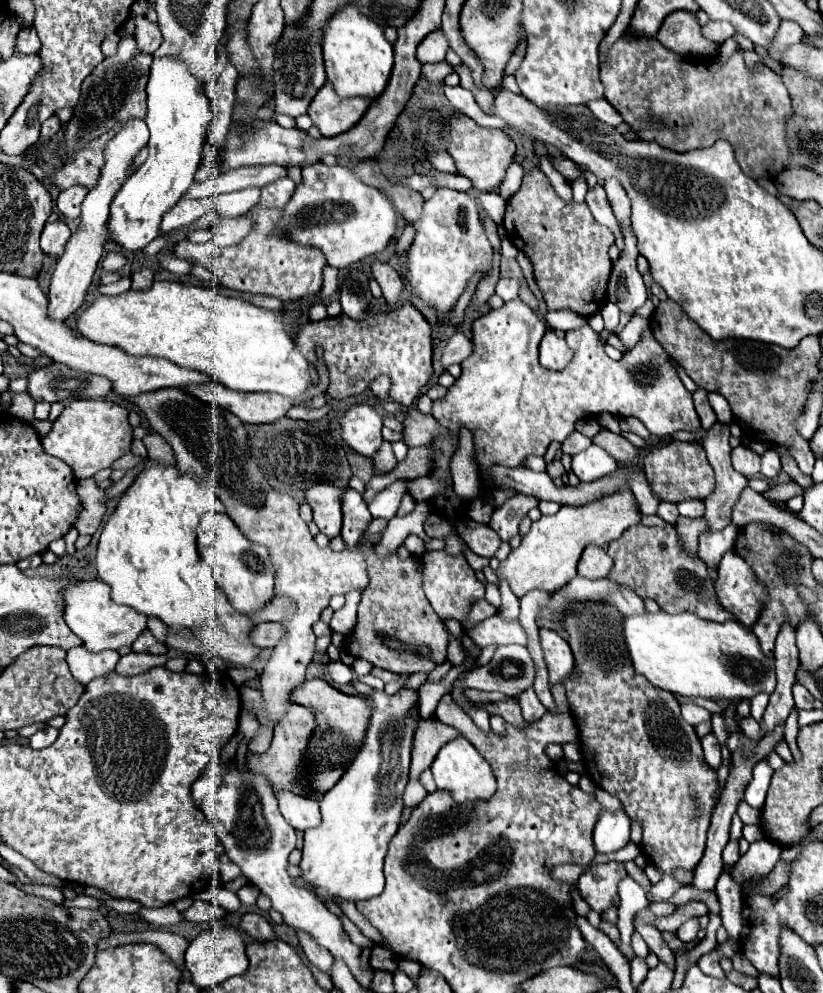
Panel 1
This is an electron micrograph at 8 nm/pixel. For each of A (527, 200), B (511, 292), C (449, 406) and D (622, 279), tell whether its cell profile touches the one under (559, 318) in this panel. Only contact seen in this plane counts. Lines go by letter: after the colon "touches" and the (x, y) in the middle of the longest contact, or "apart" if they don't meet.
A: touches (571, 311)
B: apart
C: touches (576, 327)
D: apart

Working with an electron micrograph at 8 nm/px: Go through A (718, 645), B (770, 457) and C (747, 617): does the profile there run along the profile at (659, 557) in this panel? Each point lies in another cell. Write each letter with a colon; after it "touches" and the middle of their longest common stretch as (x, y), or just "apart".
A: touches (696, 615)
B: apart
C: touches (719, 604)

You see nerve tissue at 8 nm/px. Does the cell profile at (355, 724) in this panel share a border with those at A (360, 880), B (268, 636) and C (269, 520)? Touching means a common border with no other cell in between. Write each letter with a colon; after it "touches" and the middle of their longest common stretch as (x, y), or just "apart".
A: touches (358, 751)
B: apart
C: touches (293, 690)

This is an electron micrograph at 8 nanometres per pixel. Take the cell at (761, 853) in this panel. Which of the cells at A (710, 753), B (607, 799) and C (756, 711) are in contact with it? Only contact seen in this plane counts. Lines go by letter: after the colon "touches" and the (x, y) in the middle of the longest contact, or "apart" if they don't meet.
A: apart
B: apart
C: apart

